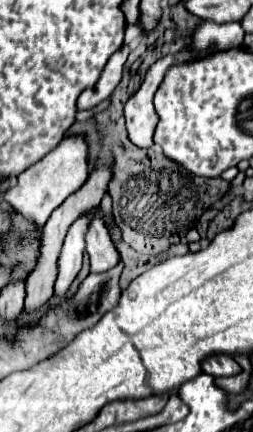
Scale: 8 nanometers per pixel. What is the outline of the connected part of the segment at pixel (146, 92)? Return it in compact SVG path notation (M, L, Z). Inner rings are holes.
M183 49L175 55L161 57L145 75L145 81L141 83L139 91L131 95L131 99L125 103L125 119L127 119L127 133L129 139L137 147L153 147L153 135L157 127L157 111L153 107L153 95L159 89L165 73L171 65L183 65L191 63L199 57L193 49Z

